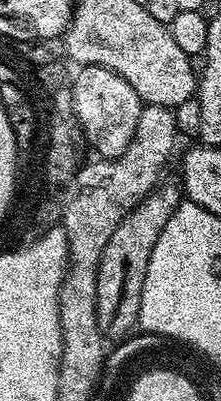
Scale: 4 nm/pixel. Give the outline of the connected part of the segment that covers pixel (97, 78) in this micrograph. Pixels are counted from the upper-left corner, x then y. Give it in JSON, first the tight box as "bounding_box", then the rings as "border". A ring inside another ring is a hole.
{"bounding_box":[71,65,143,159],"border":[[[83,65],[76,72],[77,78],[71,81],[73,103],[84,140],[93,144],[94,154],[105,159],[117,157],[135,135],[143,108],[141,96],[113,69]]]}

